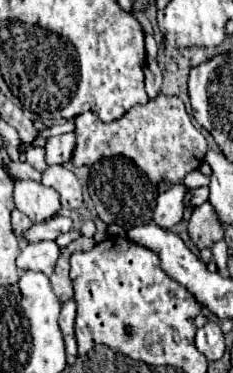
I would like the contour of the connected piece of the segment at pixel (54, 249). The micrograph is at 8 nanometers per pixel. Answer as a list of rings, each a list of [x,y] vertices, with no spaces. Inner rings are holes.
[[[39,241],[39,243],[29,243],[17,257],[17,267],[21,271],[41,271],[47,277],[51,277],[57,257],[61,249],[57,247],[55,241]]]

